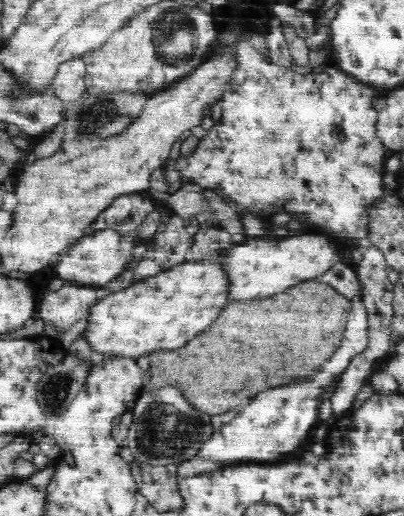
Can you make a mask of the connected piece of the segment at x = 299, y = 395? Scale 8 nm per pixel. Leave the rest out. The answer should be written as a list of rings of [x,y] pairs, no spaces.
[[[359,297],[354,299],[352,305],[352,313],[350,313],[350,320],[348,320],[348,327],[346,333],[342,337],[342,345],[338,347],[338,351],[320,367],[318,373],[306,377],[300,383],[288,383],[288,385],[280,385],[280,387],[270,387],[264,389],[260,393],[256,393],[248,405],[244,405],[236,417],[227,424],[212,432],[212,435],[203,443],[200,449],[200,456],[206,459],[221,462],[223,465],[232,465],[232,463],[268,463],[280,455],[298,453],[304,443],[312,440],[312,435],[316,427],[320,423],[320,405],[324,403],[324,395],[330,393],[330,387],[338,385],[341,380],[341,375],[348,369],[350,362],[360,353],[364,353],[368,347],[369,342],[369,323],[367,310],[364,308],[363,301]]]

